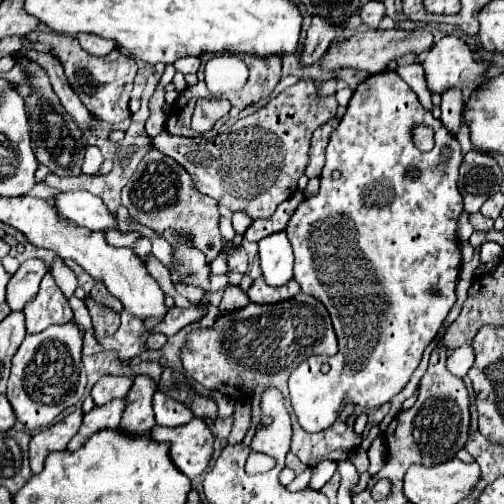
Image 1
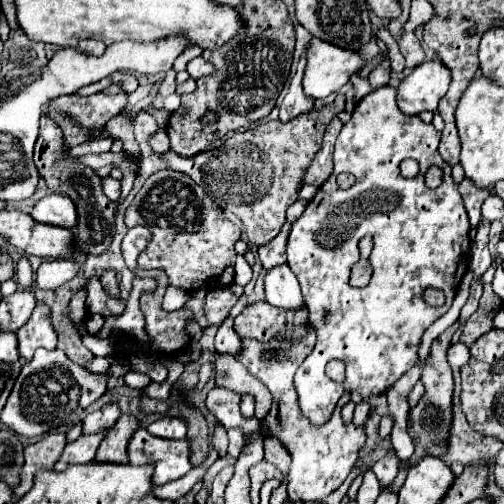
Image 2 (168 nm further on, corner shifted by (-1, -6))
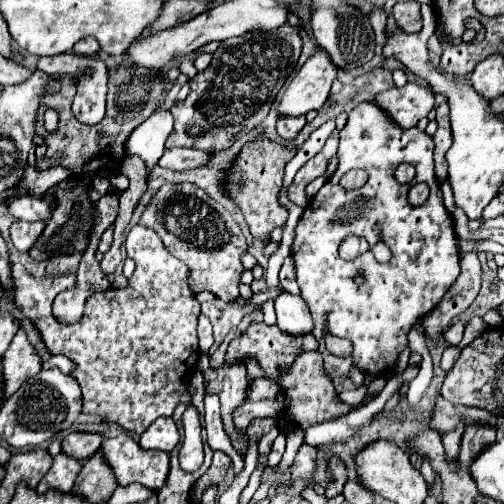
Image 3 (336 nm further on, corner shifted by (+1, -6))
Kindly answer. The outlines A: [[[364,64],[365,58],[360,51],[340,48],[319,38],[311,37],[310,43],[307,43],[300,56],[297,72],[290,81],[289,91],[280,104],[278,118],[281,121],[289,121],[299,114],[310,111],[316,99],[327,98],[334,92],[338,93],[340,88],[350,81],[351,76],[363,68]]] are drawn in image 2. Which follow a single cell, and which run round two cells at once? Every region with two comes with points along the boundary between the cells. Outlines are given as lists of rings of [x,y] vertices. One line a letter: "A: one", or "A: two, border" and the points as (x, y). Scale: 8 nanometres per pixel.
A: two, border (310, 43), (306, 53), (306, 66), (301, 79), (304, 92), (315, 99)

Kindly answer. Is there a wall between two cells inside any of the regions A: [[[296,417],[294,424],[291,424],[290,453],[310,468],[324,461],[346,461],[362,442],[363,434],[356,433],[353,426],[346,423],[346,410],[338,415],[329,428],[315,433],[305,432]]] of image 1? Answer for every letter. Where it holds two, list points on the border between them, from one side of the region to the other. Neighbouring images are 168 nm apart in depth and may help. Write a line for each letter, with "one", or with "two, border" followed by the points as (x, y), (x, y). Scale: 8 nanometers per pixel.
A: one

